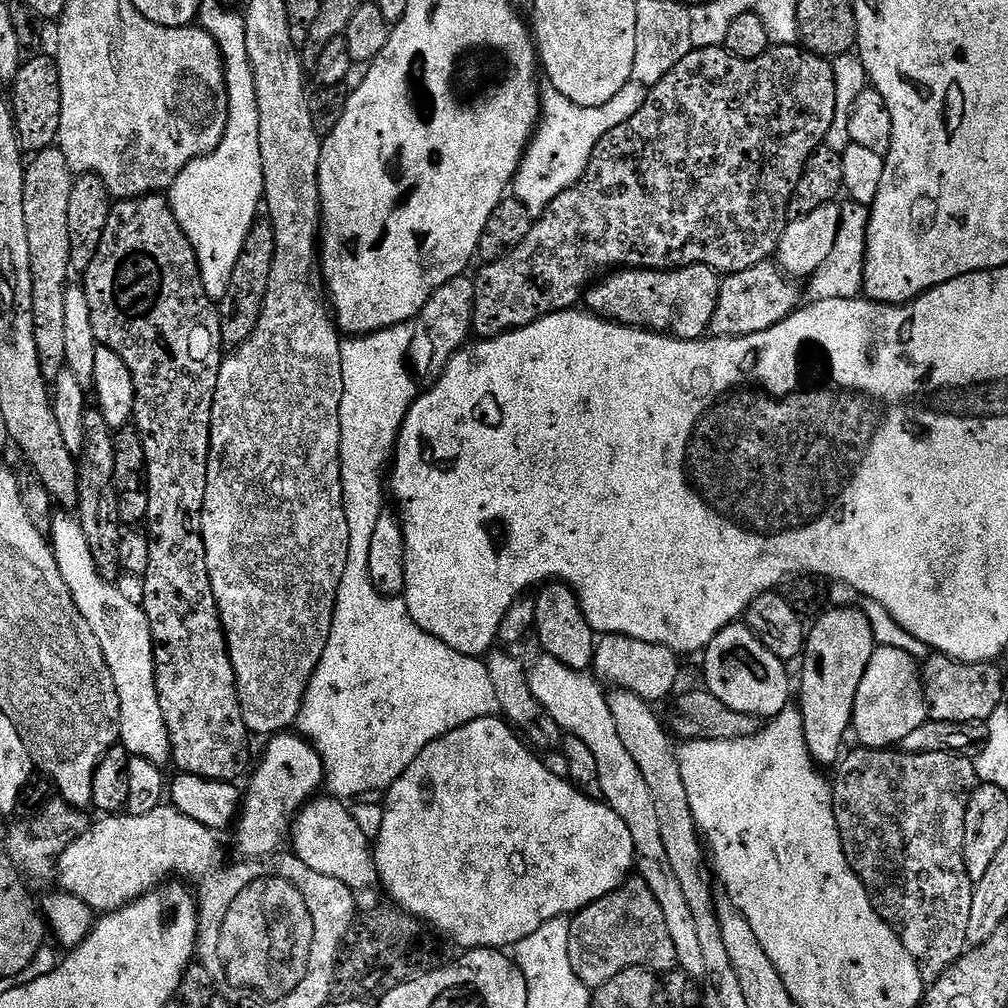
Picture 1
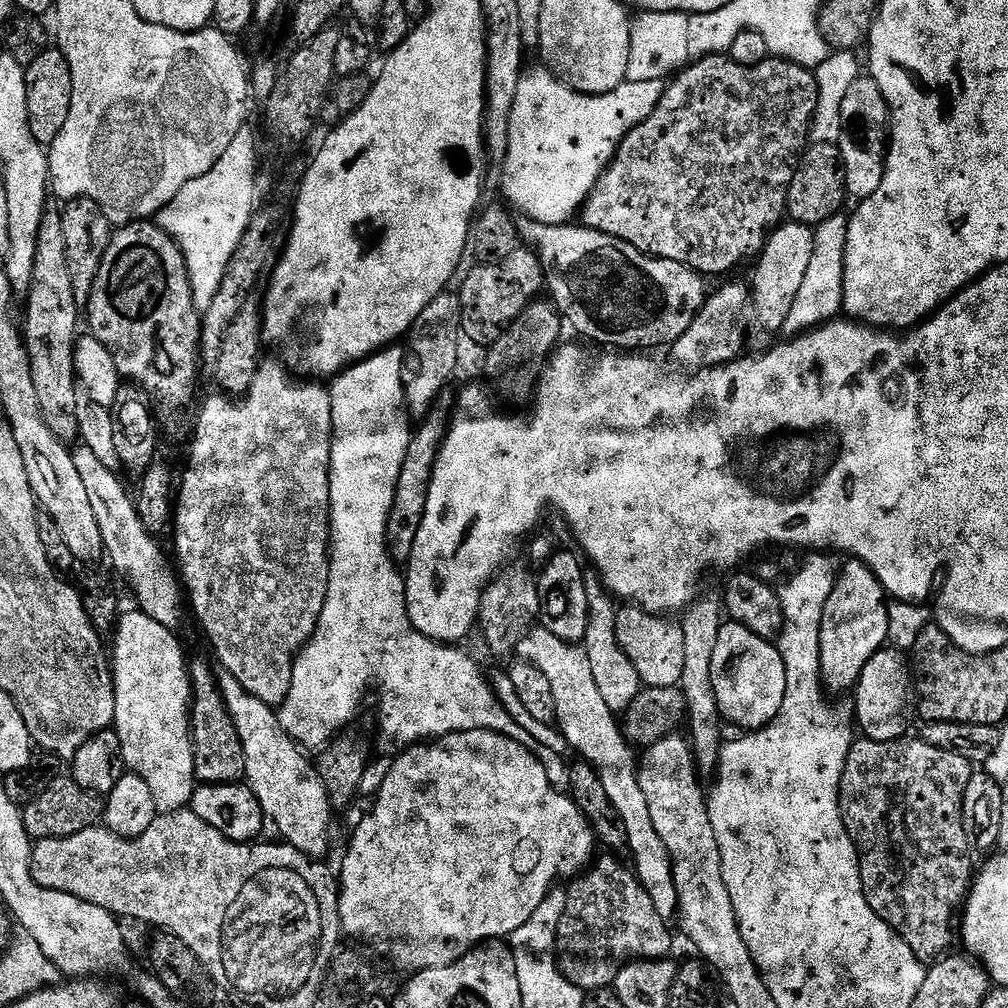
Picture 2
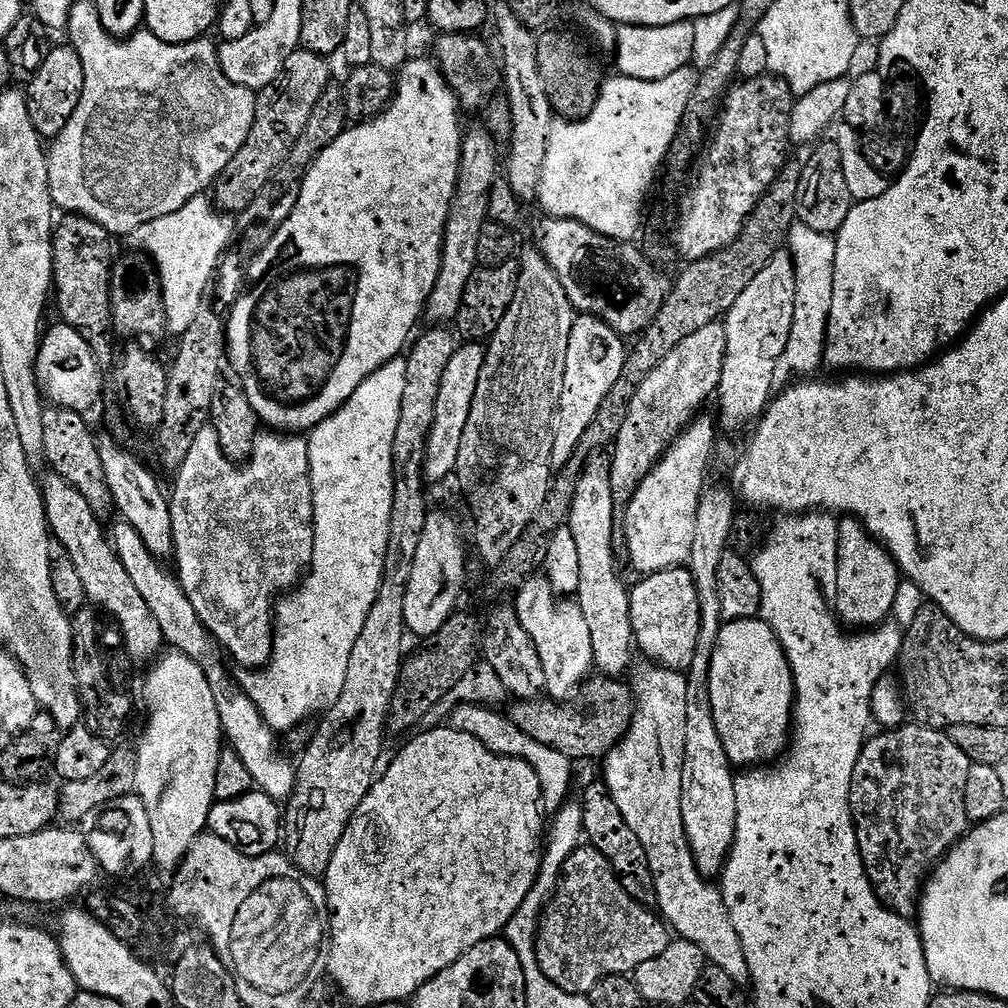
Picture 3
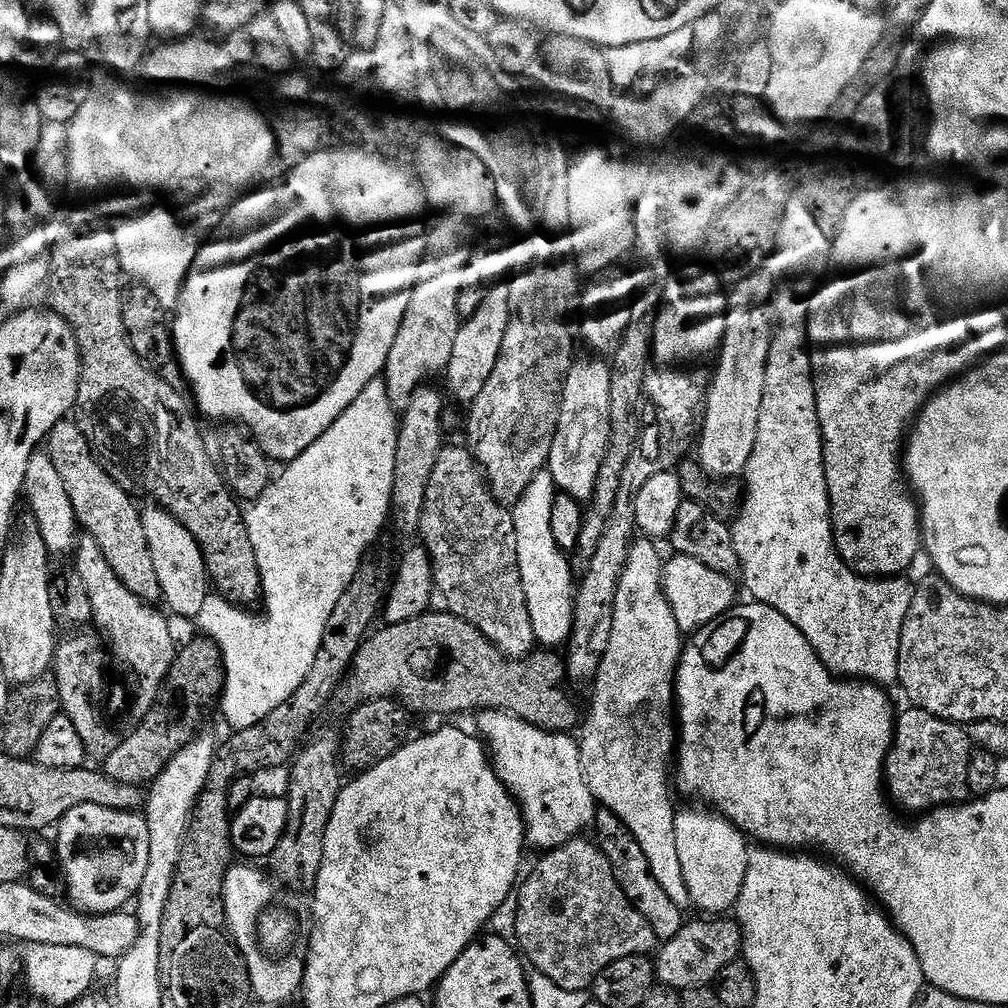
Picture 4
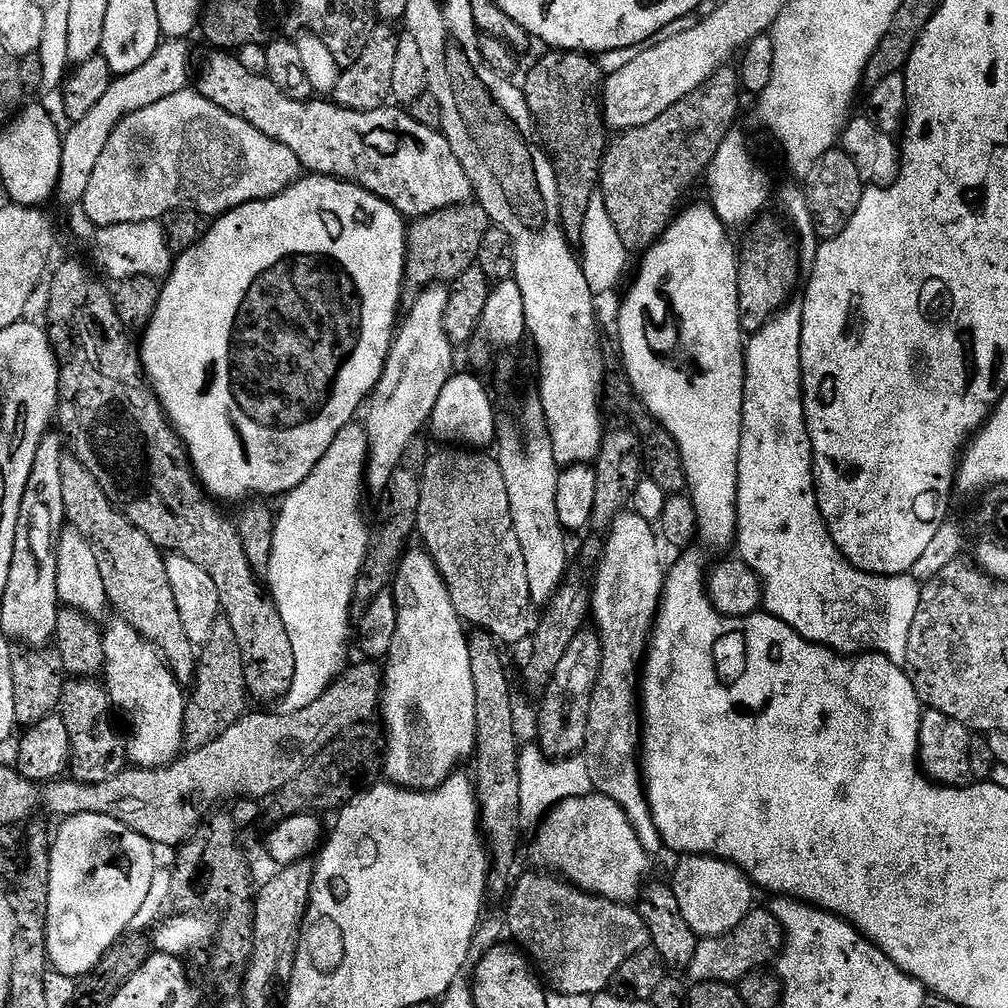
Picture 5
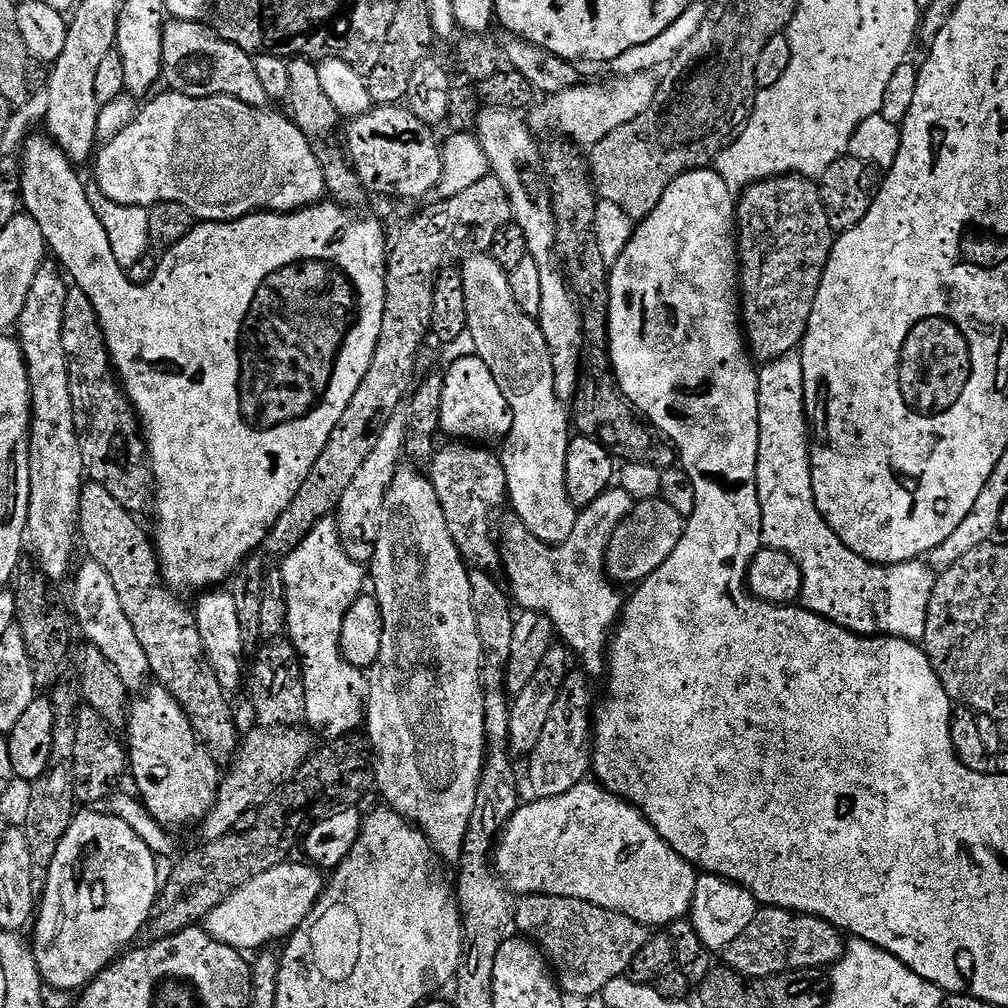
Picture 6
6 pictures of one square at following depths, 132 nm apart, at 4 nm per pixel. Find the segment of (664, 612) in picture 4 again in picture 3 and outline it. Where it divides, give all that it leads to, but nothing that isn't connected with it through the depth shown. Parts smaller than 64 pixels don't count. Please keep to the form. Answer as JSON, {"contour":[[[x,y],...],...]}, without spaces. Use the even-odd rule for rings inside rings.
{"contour":[[[644,662],[636,673],[631,673],[630,687],[636,700],[636,708],[632,711],[632,724],[628,733],[608,749],[604,760],[603,784],[608,787],[614,802],[618,802],[618,810],[622,810],[622,818],[626,818],[626,826],[638,834],[638,842],[642,842],[642,850],[646,850],[646,858],[650,862],[650,870],[654,874],[656,887],[655,907],[659,915],[666,921],[669,929],[679,939],[694,942],[704,956],[714,966],[722,966],[734,982],[741,986],[749,983],[746,954],[742,954],[742,942],[738,942],[738,930],[734,930],[734,922],[730,922],[730,914],[726,910],[724,895],[715,883],[709,882],[698,870],[694,862],[694,854],[690,850],[690,842],[686,838],[686,826],[682,822],[682,766],[686,754],[686,686],[688,677],[683,671],[666,668],[655,662]]]}

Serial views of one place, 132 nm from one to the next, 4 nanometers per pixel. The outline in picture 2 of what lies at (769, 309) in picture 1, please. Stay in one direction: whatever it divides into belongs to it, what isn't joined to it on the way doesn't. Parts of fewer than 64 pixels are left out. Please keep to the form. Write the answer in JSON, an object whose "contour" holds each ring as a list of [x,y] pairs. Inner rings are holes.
{"contour":[[[732,282],[718,289],[713,295],[711,293],[705,299],[688,330],[671,345],[670,351],[673,358],[680,362],[679,367],[687,371],[700,371],[703,368],[716,368],[718,365],[737,359],[743,351],[741,348],[744,347],[746,340],[745,324],[749,308],[750,290],[745,283],[742,285]]]}

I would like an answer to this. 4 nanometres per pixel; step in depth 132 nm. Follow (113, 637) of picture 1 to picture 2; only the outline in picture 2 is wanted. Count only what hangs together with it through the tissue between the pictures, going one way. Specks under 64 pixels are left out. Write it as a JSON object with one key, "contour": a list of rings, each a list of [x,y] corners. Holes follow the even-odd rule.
{"contour":[[[133,610],[133,612],[125,611],[119,617],[118,623],[114,629],[114,637],[112,648],[110,644],[110,667],[112,670],[112,678],[116,685],[116,718],[114,721],[114,731],[118,734],[120,745],[122,746],[122,754],[127,771],[133,776],[142,778],[142,782],[146,782],[146,786],[150,786],[150,794],[154,797],[154,806],[157,813],[171,814],[174,812],[185,811],[192,803],[192,795],[197,790],[198,781],[196,778],[196,767],[194,766],[194,750],[192,749],[192,721],[190,719],[190,705],[192,702],[192,677],[190,675],[189,657],[184,657],[184,648],[180,645],[180,640],[176,637],[177,633],[171,628],[162,626],[162,622],[154,622],[154,618],[150,618],[145,612]]]}

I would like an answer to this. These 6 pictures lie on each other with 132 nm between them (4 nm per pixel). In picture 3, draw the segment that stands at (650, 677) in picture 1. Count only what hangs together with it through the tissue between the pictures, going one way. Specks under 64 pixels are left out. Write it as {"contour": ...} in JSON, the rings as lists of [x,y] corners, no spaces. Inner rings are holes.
{"contour":[[[687,567],[667,568],[661,572],[649,572],[636,585],[631,585],[628,593],[630,598],[630,622],[635,643],[645,652],[645,657],[651,658],[655,663],[677,670],[686,670],[694,658],[694,650],[698,642],[700,629],[700,603],[698,590],[691,572]]]}

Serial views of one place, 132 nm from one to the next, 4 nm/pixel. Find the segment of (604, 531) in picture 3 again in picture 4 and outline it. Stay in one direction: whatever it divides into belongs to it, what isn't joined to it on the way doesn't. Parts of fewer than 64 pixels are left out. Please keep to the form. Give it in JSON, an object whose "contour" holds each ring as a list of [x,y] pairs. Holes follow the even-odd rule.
{"contour":[[[584,364],[572,367],[564,382],[564,398],[560,403],[558,430],[554,438],[554,446],[550,450],[550,458],[546,470],[551,474],[557,489],[565,496],[572,496],[579,502],[593,499],[602,470],[602,462],[608,453],[610,442],[610,382],[612,375],[607,369],[590,368]]]}

